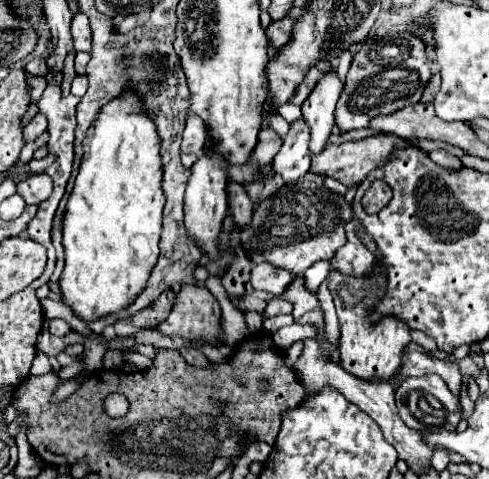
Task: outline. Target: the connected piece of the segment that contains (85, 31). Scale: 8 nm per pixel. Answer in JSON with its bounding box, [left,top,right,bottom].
[71,13,91,51]

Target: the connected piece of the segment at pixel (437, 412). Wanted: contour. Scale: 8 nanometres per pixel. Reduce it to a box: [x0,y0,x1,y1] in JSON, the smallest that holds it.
[395,375,461,433]

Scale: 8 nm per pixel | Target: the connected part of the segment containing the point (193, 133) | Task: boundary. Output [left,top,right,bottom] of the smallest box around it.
[181,113,207,155]

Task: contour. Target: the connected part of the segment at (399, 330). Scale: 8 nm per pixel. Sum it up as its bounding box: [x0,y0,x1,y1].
[329,271,411,381]

